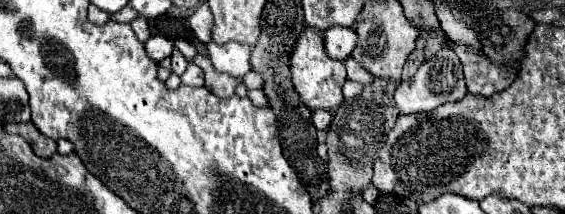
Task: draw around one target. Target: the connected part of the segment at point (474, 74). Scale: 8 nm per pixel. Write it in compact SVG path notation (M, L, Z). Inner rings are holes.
M456 44L454 52L458 54L458 58L464 66L464 82L468 86L468 92L472 92L472 94L492 96L494 92L500 92L506 86L510 86L512 80L516 78L514 68L496 66L488 58L474 54L470 48L466 48L462 44Z

